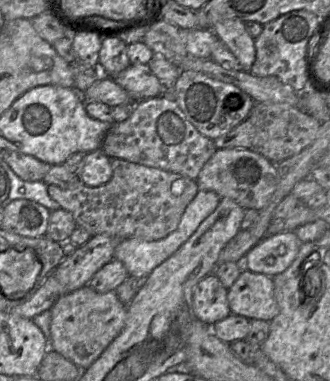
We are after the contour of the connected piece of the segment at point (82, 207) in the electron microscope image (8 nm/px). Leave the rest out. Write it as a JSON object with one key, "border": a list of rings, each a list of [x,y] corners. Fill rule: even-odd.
{"border":[[[111,159],[110,162],[112,177],[106,184],[90,187],[80,182],[69,189],[48,185],[49,196],[61,209],[73,215],[77,227],[84,228],[91,236],[108,234],[122,240],[157,241],[174,232],[186,207],[199,191],[196,181],[122,159]]]}

